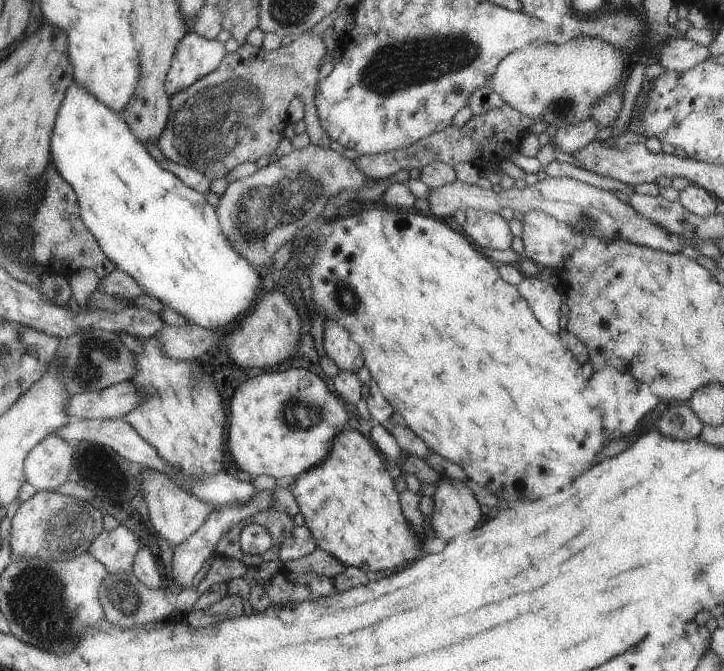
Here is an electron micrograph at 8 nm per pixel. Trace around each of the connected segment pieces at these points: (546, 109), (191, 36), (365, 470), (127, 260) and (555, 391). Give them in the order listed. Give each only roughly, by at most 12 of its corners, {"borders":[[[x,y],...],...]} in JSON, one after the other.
{"borders":[[[597,37],[529,43],[488,87],[558,129],[615,90],[622,51]],[[187,31],[167,71],[173,95],[214,71],[222,41]],[[355,429],[294,477],[317,546],[392,572],[425,554]],[[72,82],[51,160],[102,253],[207,331],[259,276],[204,194]],[[415,210],[331,218],[310,292],[431,452],[517,506],[601,448],[515,285]]]}

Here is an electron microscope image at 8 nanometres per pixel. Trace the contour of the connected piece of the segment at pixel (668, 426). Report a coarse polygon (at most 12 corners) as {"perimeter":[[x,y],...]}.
{"perimeter":[[688,404],[667,408],[657,422],[663,436],[697,437],[702,420]]}

